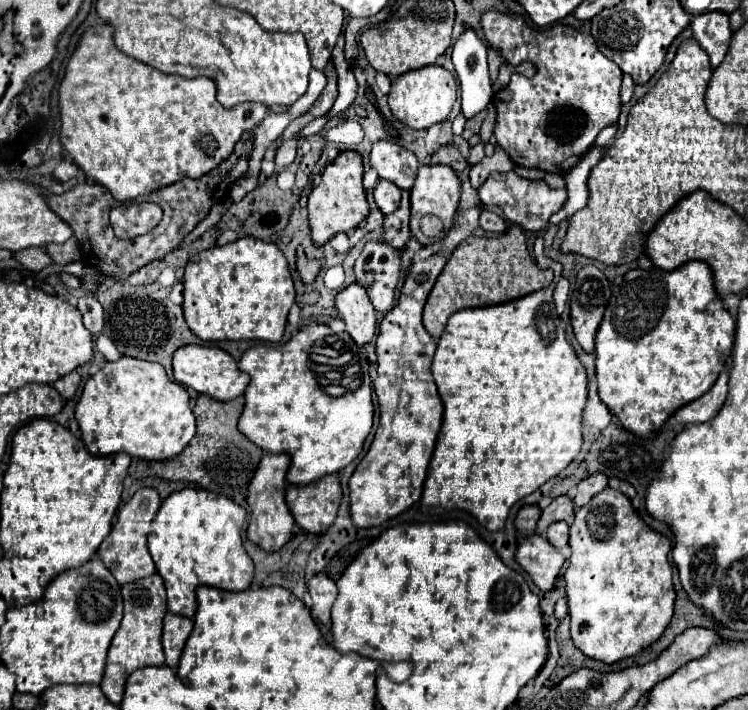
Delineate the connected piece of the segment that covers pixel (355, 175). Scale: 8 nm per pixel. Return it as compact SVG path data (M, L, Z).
M342 151L330 165L326 165L324 173L320 175L320 183L314 185L308 197L308 213L314 245L324 245L336 233L346 233L366 219L368 201L362 187L362 157L358 151Z

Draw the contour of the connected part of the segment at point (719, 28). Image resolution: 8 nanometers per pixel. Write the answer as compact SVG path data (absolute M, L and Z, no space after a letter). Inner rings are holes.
M706 11L692 19L692 33L702 49L708 53L712 67L718 67L728 51L732 29L730 17L718 11Z

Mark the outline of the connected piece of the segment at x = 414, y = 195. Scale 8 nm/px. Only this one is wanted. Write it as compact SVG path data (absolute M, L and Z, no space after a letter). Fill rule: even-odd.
M422 165L420 171L418 171L418 177L416 177L416 183L414 187L410 189L410 203L412 203L412 217L410 217L410 229L412 229L412 235L428 245L428 239L424 239L424 235L420 233L420 219L424 215L436 215L442 219L444 223L444 229L450 231L454 221L456 221L456 213L458 213L458 203L460 203L460 179L456 175L456 171L450 167L450 165Z

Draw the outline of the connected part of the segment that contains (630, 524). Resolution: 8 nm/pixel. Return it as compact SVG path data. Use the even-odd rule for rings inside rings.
M606 487L604 491L594 495L588 505L576 509L574 523L570 525L570 549L572 555L564 579L568 609L572 617L570 633L576 647L592 659L614 663L632 657L640 649L654 643L670 623L676 599L672 585L672 567L668 561L672 541L660 531L648 527L624 493Z

